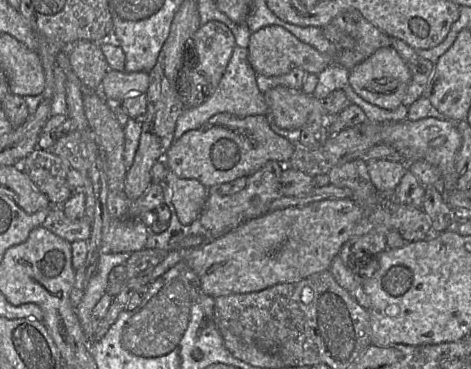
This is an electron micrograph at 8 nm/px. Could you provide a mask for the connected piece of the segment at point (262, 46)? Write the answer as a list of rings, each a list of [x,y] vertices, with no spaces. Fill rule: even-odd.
[[[271,25],[251,33],[248,44],[248,61],[256,74],[278,76],[295,68],[306,73],[318,75],[332,64],[339,64],[348,70],[365,60],[361,54],[352,50],[338,50],[336,55],[323,54],[312,46],[303,43],[292,33],[281,26]]]

